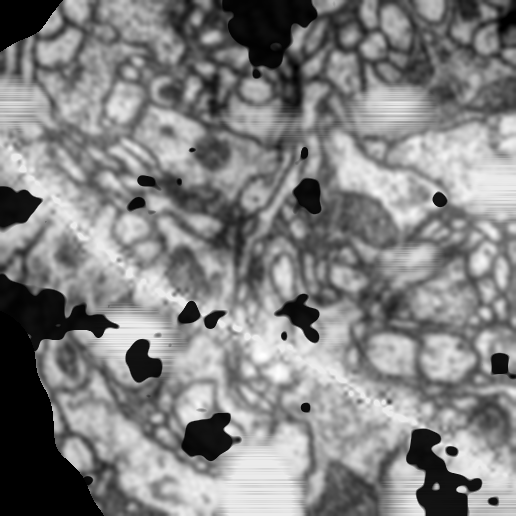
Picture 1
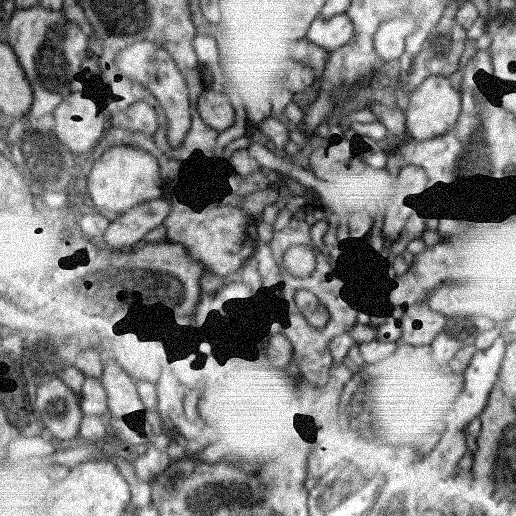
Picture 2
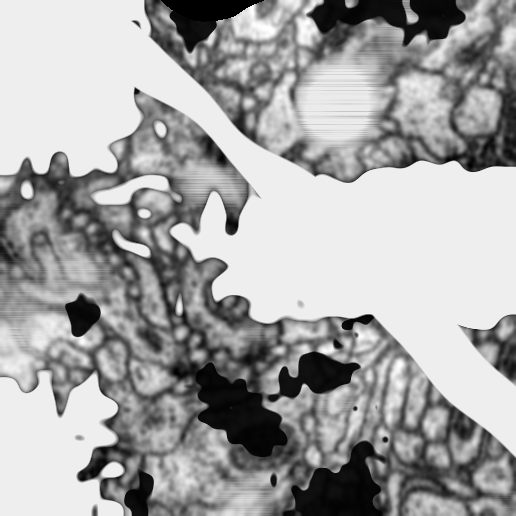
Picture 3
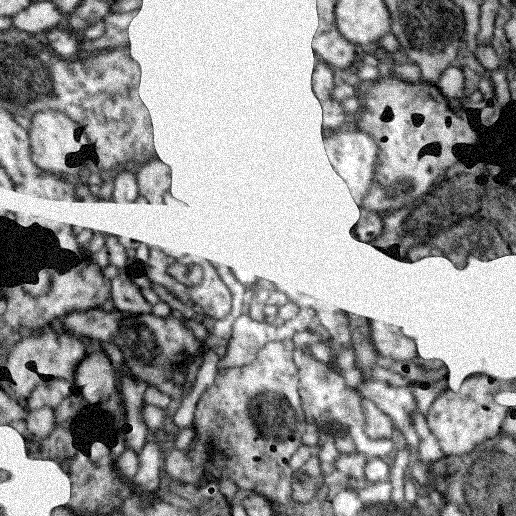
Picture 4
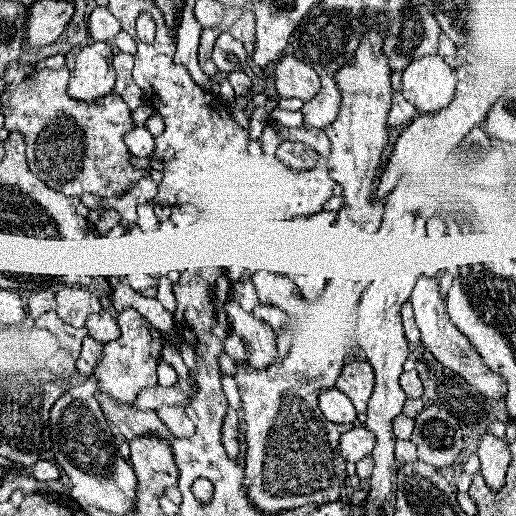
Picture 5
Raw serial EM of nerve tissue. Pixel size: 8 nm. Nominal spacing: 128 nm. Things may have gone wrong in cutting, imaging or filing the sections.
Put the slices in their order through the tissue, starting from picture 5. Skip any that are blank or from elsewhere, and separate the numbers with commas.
5, 2, 3, 4, 1

